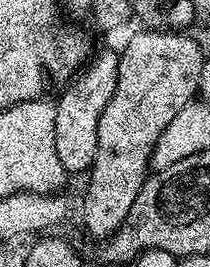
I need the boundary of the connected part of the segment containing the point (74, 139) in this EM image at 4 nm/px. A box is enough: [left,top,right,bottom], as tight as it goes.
[56,53,119,175]

